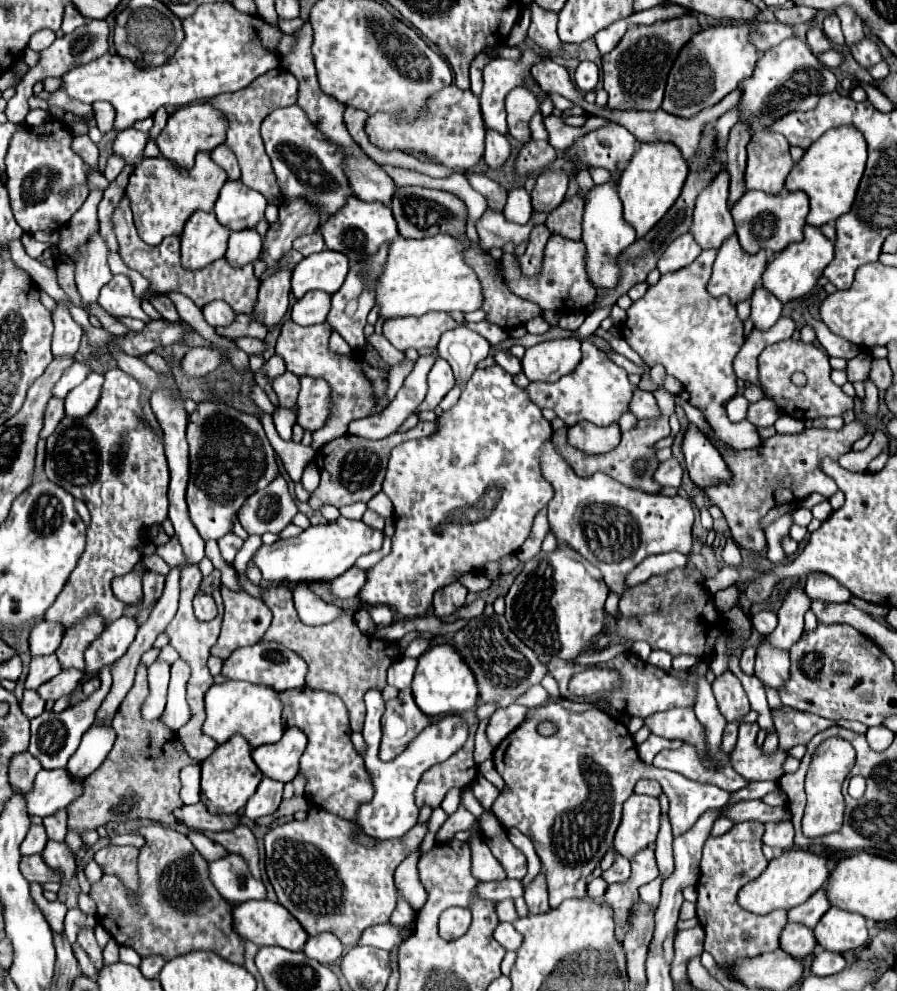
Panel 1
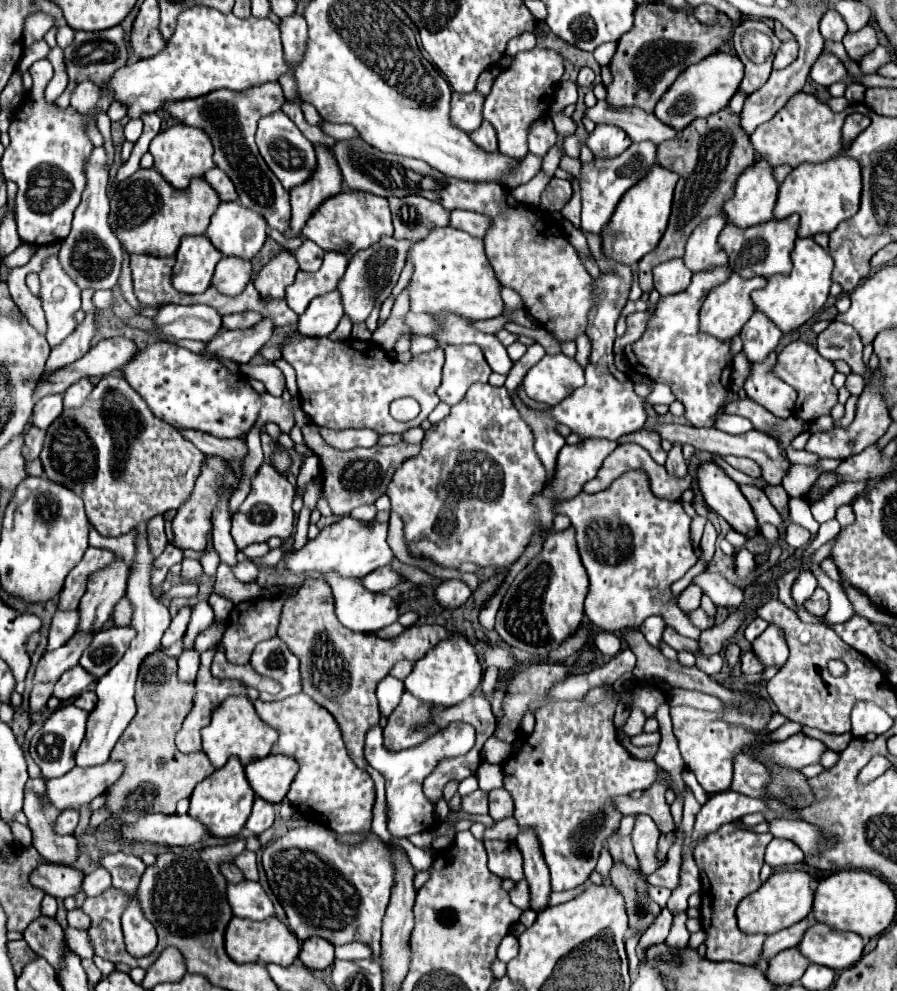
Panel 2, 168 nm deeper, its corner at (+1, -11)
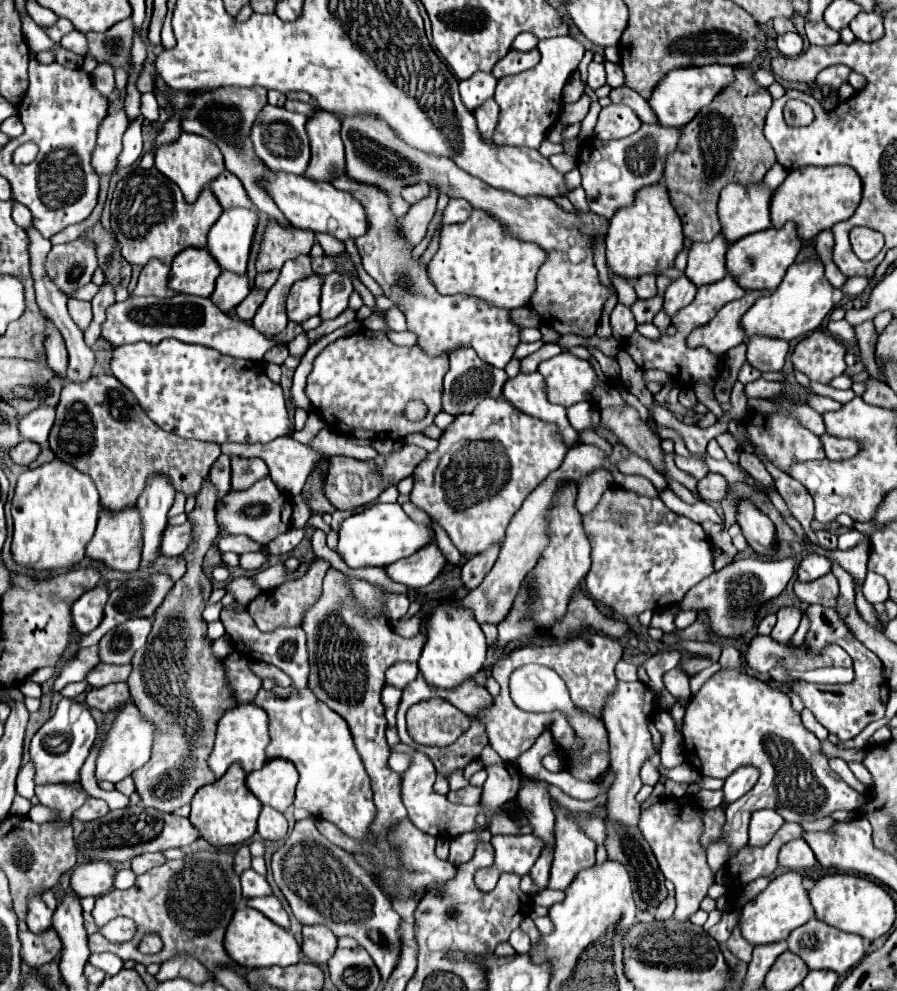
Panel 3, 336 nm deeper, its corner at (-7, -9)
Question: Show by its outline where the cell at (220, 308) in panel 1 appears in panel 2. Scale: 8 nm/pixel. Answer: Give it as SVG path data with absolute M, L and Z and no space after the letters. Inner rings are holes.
M204 304L194 306L162 306L154 318L158 328L174 338L190 338L210 342L222 326L222 316Z

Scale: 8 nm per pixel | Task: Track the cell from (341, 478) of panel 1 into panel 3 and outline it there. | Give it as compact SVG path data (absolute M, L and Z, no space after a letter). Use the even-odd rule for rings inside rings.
M406 444L400 452L376 458L376 460L368 460L368 462L360 462L348 456L334 456L330 460L330 470L324 482L324 496L328 498L328 502L338 508L338 510L356 510L360 506L372 504L388 486L398 484L402 478L410 476L414 472L414 468L428 456L428 452L420 446L412 446Z

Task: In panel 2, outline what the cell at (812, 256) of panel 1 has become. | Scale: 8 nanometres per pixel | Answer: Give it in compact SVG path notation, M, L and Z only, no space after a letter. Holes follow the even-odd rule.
M798 238L792 250L792 272L776 274L768 278L768 284L752 292L752 302L756 310L764 312L782 332L790 332L810 320L826 302L830 294L830 272L834 268L832 256L822 250L812 238Z

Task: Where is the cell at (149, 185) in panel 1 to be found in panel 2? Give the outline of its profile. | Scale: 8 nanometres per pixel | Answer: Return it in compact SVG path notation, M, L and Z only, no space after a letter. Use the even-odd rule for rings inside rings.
M156 168L138 170L124 180L110 200L110 228L122 240L128 252L150 256L174 256L180 238L186 234L204 234L210 216L220 204L218 192L204 178L194 178L186 190L172 188Z

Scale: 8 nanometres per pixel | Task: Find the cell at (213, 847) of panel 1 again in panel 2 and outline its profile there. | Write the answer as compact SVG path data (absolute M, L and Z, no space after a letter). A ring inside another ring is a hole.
M230 862L220 864L220 872L222 872L222 876L224 876L226 880L244 880L242 872L240 872L234 864L230 864Z

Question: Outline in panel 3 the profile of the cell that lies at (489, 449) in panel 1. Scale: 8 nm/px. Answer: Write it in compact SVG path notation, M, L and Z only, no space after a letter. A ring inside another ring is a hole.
M484 398L480 406L472 414L458 416L452 426L448 426L440 436L440 446L436 452L432 452L420 466L414 470L414 488L410 494L410 500L422 508L426 514L430 514L442 528L448 532L454 546L466 554L474 556L482 550L486 550L492 542L502 542L506 526L510 518L516 514L516 510L522 506L524 498L546 480L546 476L560 468L564 456L568 452L568 446L560 438L556 424L548 424L544 420L532 418L510 406L504 398L492 400Z

